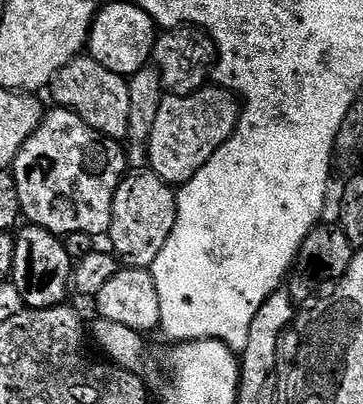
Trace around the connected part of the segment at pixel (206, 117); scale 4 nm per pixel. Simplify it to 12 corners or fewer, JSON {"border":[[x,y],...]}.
{"border":[[208,83],[164,95],[147,168],[189,181],[236,128],[238,101]]}

